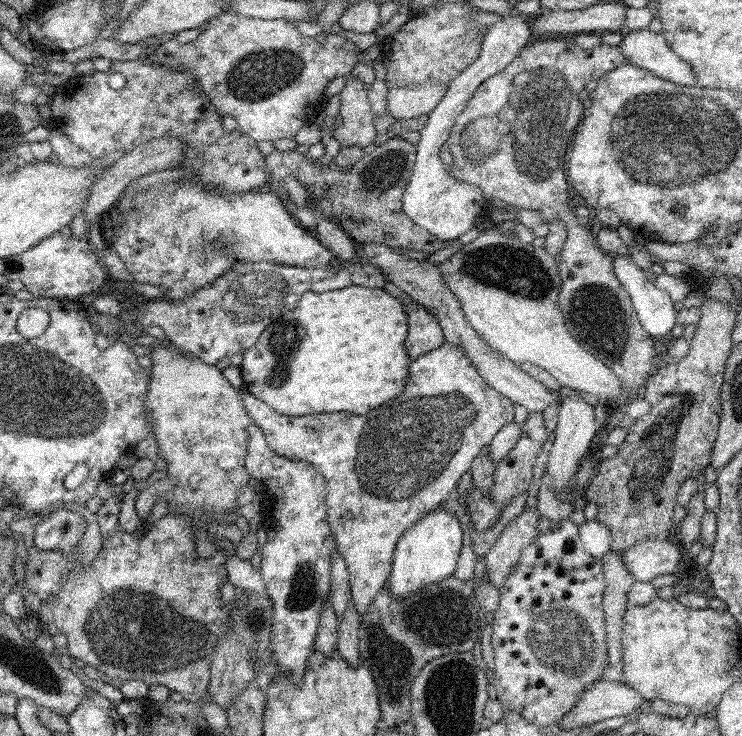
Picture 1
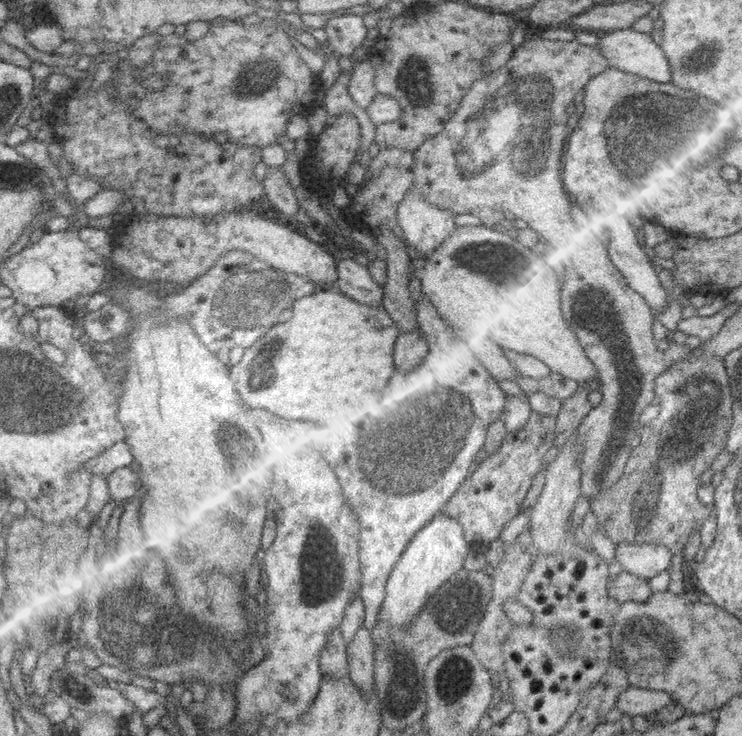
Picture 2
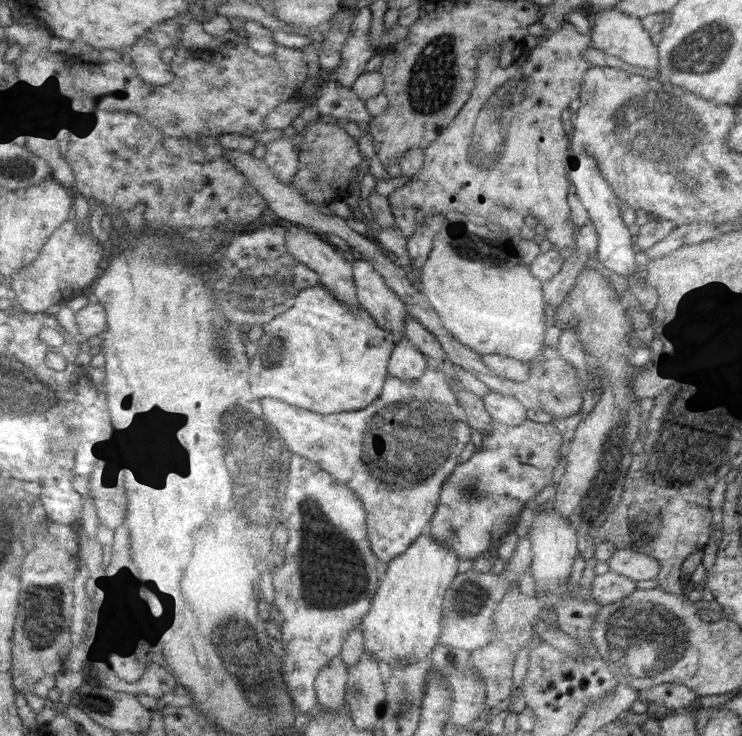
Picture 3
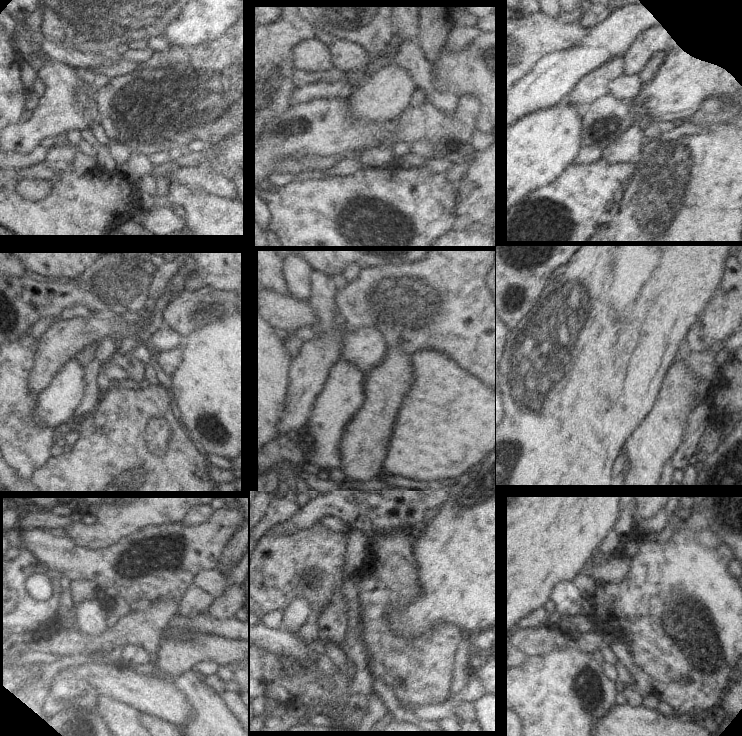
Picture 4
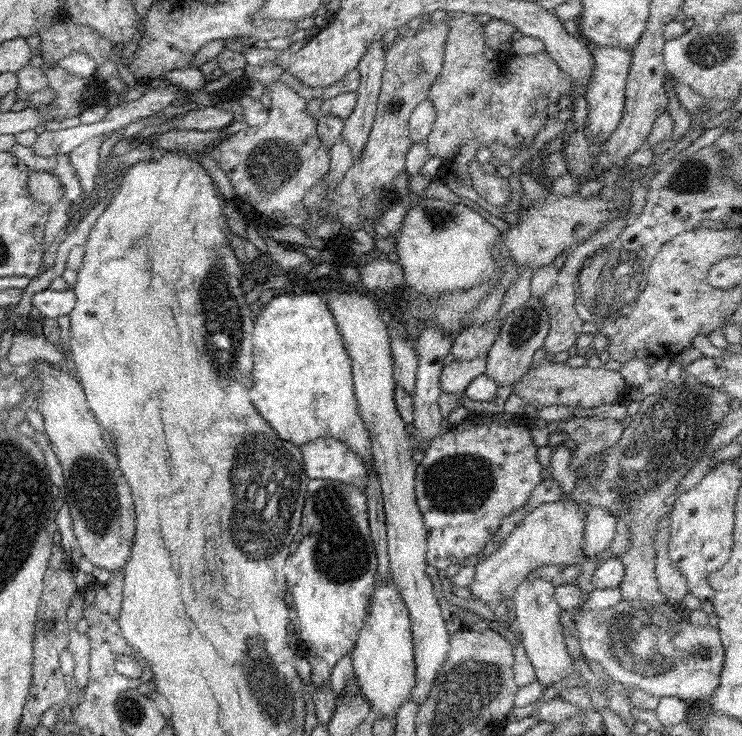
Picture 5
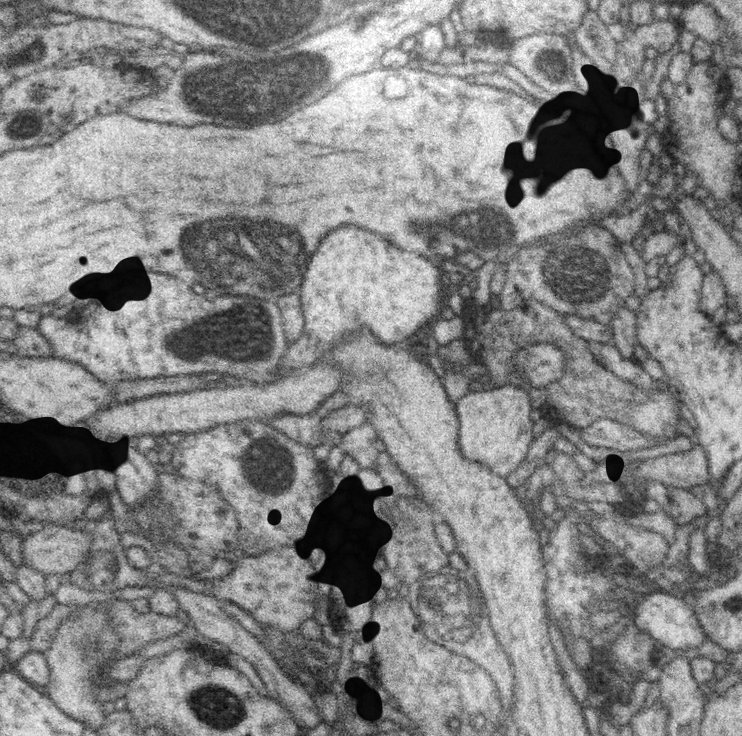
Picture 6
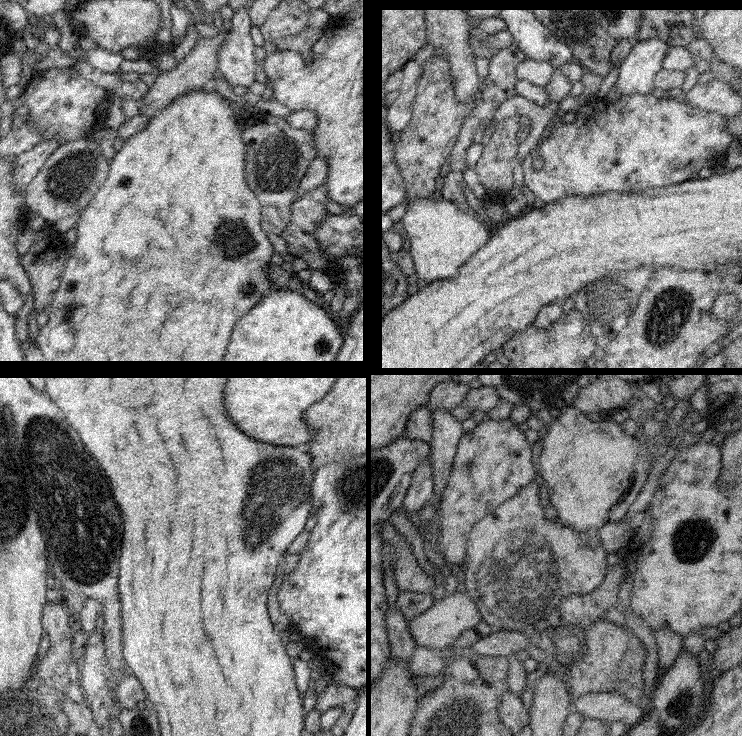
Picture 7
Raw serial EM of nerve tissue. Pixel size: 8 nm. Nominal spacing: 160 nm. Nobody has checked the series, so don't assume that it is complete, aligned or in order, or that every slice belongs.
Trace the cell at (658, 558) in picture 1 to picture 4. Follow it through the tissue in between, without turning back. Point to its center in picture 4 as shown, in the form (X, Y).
(312, 54)

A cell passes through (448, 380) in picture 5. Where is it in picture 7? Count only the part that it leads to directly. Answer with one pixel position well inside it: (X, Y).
(448, 395)

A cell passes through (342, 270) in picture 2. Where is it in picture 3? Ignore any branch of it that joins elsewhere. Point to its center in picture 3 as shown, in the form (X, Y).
(375, 296)

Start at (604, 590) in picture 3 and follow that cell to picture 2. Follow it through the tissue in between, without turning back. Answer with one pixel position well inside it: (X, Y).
(627, 588)

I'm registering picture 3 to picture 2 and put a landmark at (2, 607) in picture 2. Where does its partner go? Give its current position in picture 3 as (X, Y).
(6, 601)

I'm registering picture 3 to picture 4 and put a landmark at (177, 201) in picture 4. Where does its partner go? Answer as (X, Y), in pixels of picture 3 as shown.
(609, 374)

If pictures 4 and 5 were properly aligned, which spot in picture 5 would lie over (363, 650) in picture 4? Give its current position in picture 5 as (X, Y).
(182, 147)

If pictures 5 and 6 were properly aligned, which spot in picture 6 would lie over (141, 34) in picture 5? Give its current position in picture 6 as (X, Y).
(715, 139)

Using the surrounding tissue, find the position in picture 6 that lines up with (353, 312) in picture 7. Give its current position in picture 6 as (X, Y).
(412, 343)

